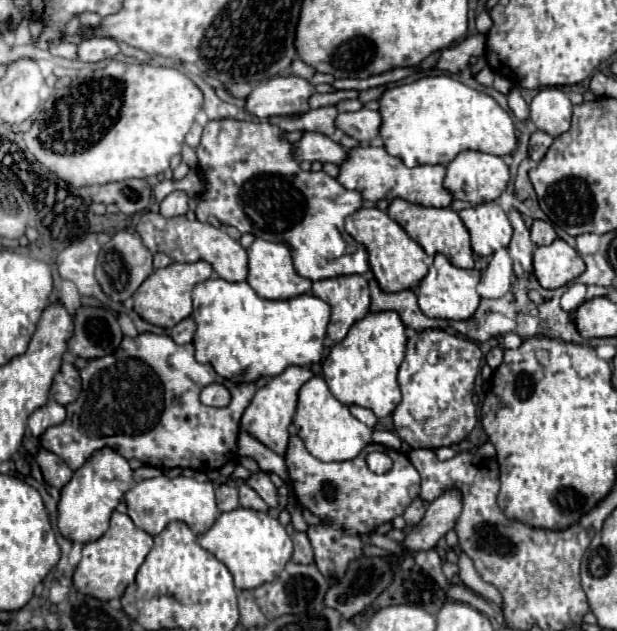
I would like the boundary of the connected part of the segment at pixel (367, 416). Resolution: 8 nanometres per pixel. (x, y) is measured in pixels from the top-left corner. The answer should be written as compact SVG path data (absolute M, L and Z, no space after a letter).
M351 405L349 407L349 411L359 419L359 421L363 421L367 427L375 427L377 425L377 417L373 415L373 411L369 411L369 409L363 409L363 407L359 407L359 405Z

